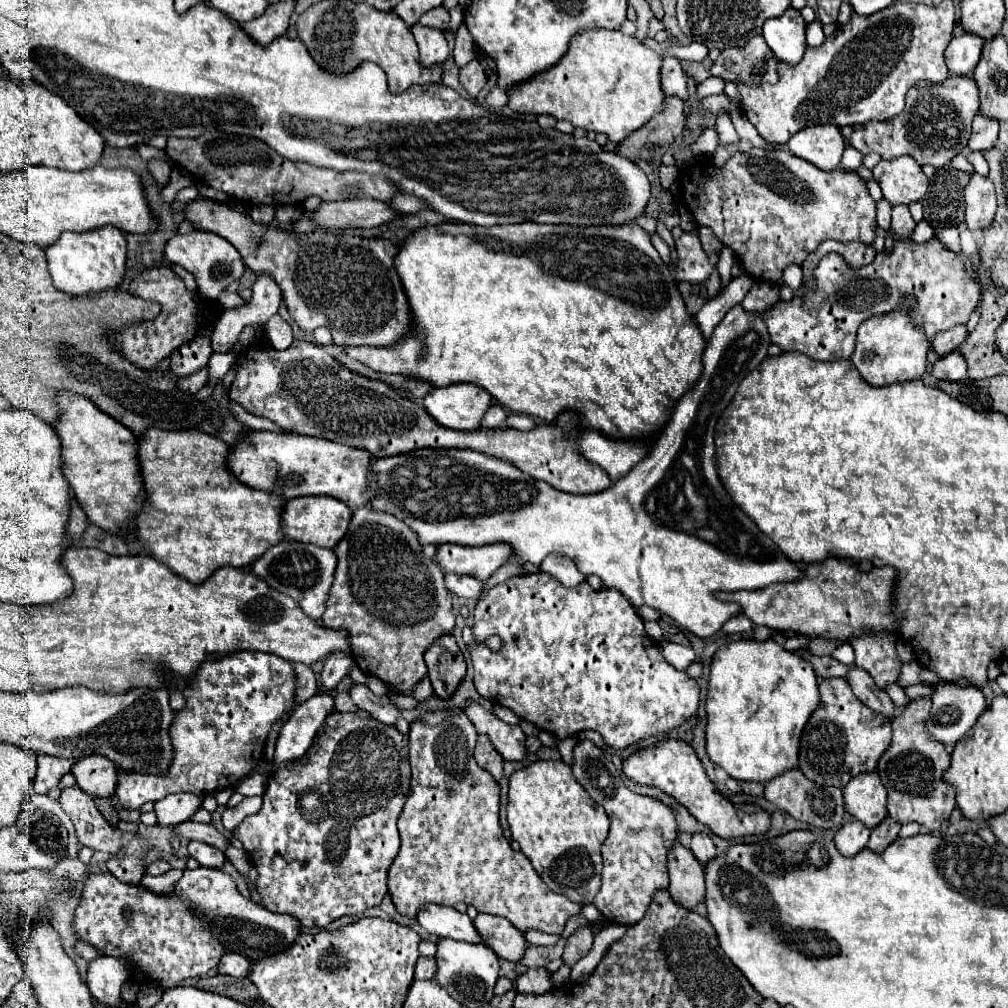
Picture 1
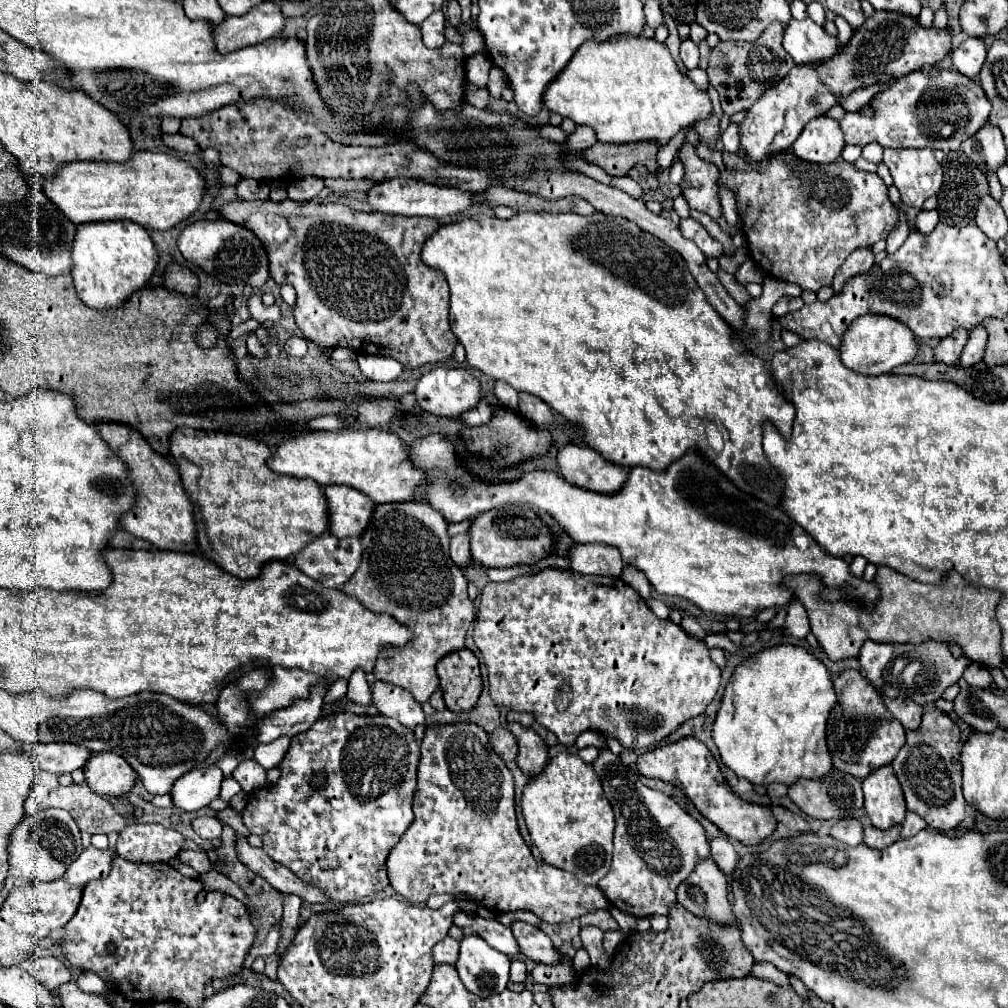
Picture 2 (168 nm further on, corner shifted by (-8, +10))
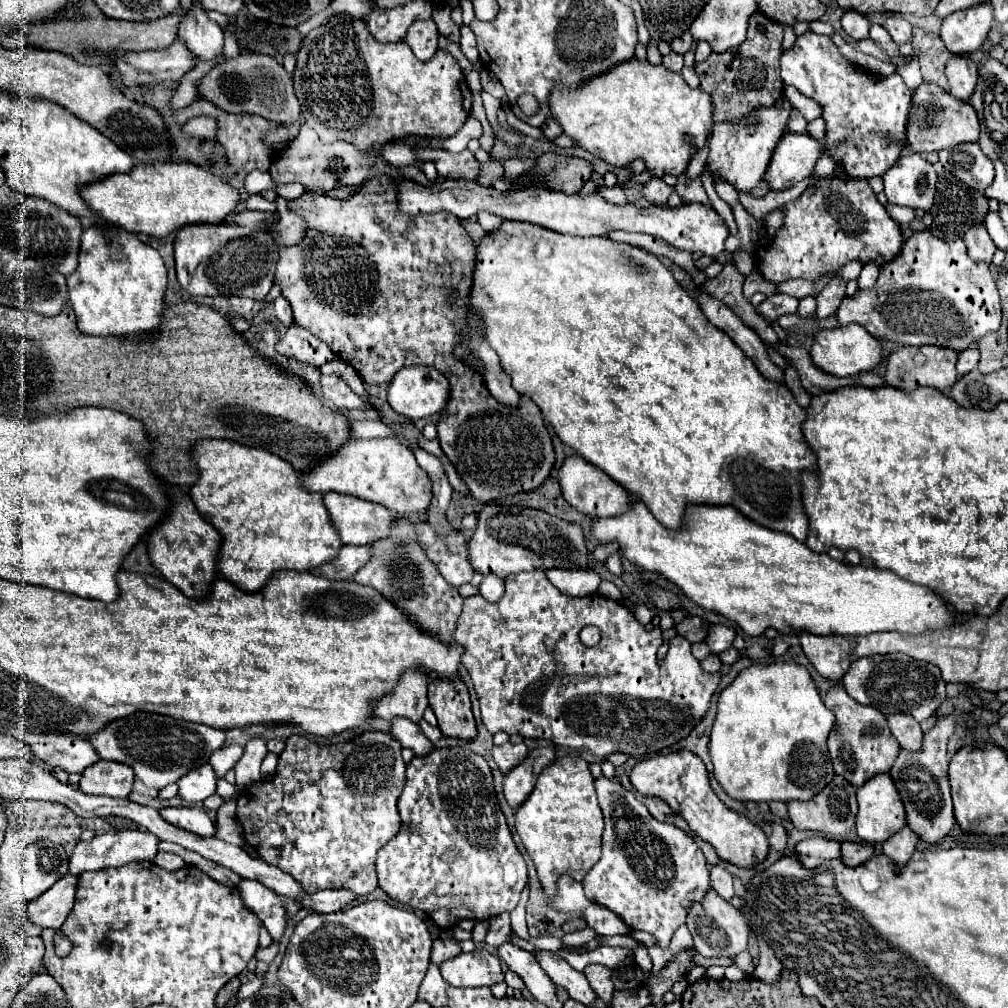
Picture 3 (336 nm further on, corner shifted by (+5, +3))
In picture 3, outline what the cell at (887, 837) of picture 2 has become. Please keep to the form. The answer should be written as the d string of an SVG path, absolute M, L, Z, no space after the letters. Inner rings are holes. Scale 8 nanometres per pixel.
M842 842L840 844L840 858L848 868L856 868L874 856L874 848L870 844L854 844Z

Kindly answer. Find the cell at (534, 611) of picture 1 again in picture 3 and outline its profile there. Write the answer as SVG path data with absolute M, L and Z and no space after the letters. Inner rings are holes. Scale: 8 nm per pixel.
M542 570L512 574L504 582L506 590L498 602L488 602L480 594L464 600L462 618L454 632L456 644L466 648L462 664L474 682L482 722L488 732L496 734L502 730L524 738L544 738L568 748L584 746L598 758L616 752L646 756L686 738L694 724L706 716L710 698L720 684L720 674L708 674L700 668L686 638L676 636L670 640L666 654L660 658L660 628L648 632L626 606L610 598L600 594L586 598L562 594ZM588 624L598 624L602 632L602 640L592 648L584 646L578 638L578 632Z

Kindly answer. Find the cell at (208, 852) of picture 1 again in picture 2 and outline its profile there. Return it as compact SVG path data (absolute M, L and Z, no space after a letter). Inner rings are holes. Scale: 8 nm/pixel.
M197 817L193 819L193 829L201 839L207 841L221 837L221 821L217 817Z

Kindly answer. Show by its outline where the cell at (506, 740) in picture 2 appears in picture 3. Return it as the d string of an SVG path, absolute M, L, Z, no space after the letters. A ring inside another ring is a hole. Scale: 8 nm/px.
M504 744L504 746L494 746L492 748L492 758L498 764L500 772L506 774L510 772L514 766L518 766L518 762L522 762L528 756L528 748L526 744Z

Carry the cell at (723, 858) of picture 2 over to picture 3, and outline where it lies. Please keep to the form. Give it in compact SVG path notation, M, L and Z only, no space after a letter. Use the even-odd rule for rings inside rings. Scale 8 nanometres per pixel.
M712 866L712 868L710 868L710 878L712 878L712 888L714 888L724 900L732 900L732 898L734 898L732 876L730 876L724 868Z

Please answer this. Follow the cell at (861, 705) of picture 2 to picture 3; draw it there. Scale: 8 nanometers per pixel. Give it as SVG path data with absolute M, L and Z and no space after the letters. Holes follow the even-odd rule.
M840 686L830 688L828 696L824 698L824 704L836 714L836 726L828 738L828 750L830 750L836 774L844 776L854 786L862 786L872 776L890 772L894 760L898 758L900 744L898 740L894 740L888 728L886 716L878 712L876 708L858 704Z

